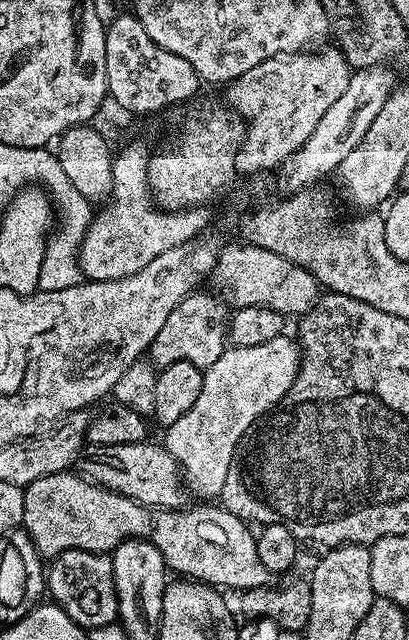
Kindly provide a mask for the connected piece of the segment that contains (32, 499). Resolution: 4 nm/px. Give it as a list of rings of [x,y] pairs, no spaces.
[[[67,470],[64,472],[57,472],[56,474],[48,474],[44,478],[36,478],[36,482],[25,485],[24,488],[24,518],[22,519],[21,527],[30,535],[31,542],[36,546],[39,556],[43,558],[53,558],[64,554],[64,550],[88,550],[89,552],[105,552],[107,554],[113,553],[116,546],[120,546],[126,540],[150,540],[152,546],[156,546],[156,550],[160,550],[160,554],[164,558],[167,569],[171,573],[177,574],[182,578],[189,578],[197,580],[204,584],[209,584],[219,590],[227,590],[226,588],[238,588],[237,590],[245,590],[248,588],[265,588],[271,583],[272,574],[268,570],[268,567],[264,566],[263,562],[260,562],[260,557],[257,553],[257,542],[255,540],[255,533],[252,531],[251,525],[247,521],[242,520],[236,514],[232,514],[227,508],[221,506],[215,506],[210,502],[198,502],[193,506],[187,506],[185,508],[150,508],[146,504],[136,502],[132,498],[128,498],[124,494],[119,492],[113,492],[108,490],[104,486],[94,484],[90,480],[87,480],[85,476],[79,474],[74,470]]]

